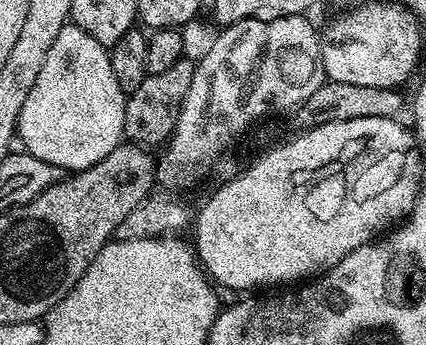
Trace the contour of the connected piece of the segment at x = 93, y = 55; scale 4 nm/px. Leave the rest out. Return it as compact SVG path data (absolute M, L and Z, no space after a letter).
M67 23L52 42L52 48L44 58L44 67L36 78L32 91L28 91L28 99L24 99L20 107L17 140L22 140L21 148L25 152L36 155L36 159L44 159L44 163L53 165L55 170L87 169L100 163L104 155L123 144L126 98L127 94L123 93L120 83L116 83L107 46L96 43L96 39L92 39L92 35L88 35L88 31L84 31L79 25Z

